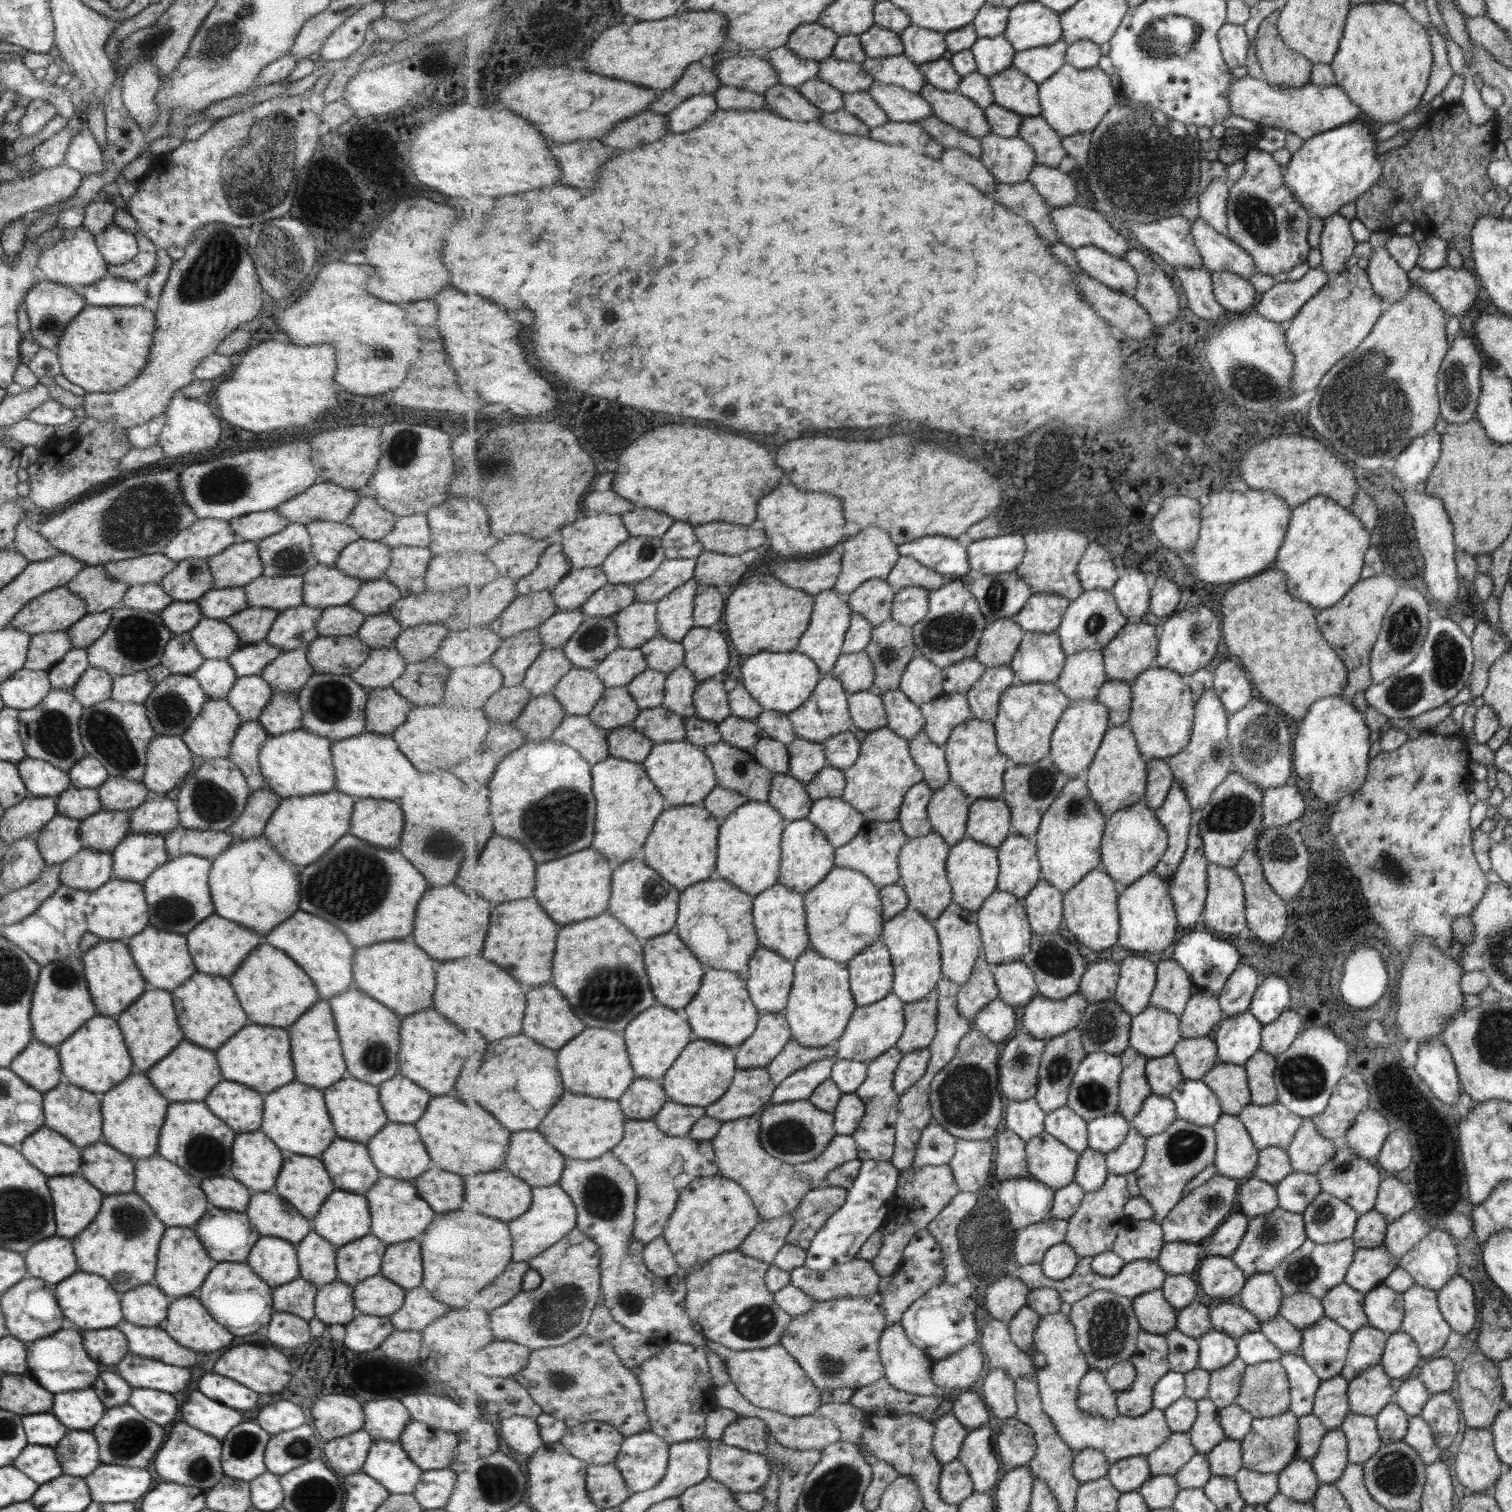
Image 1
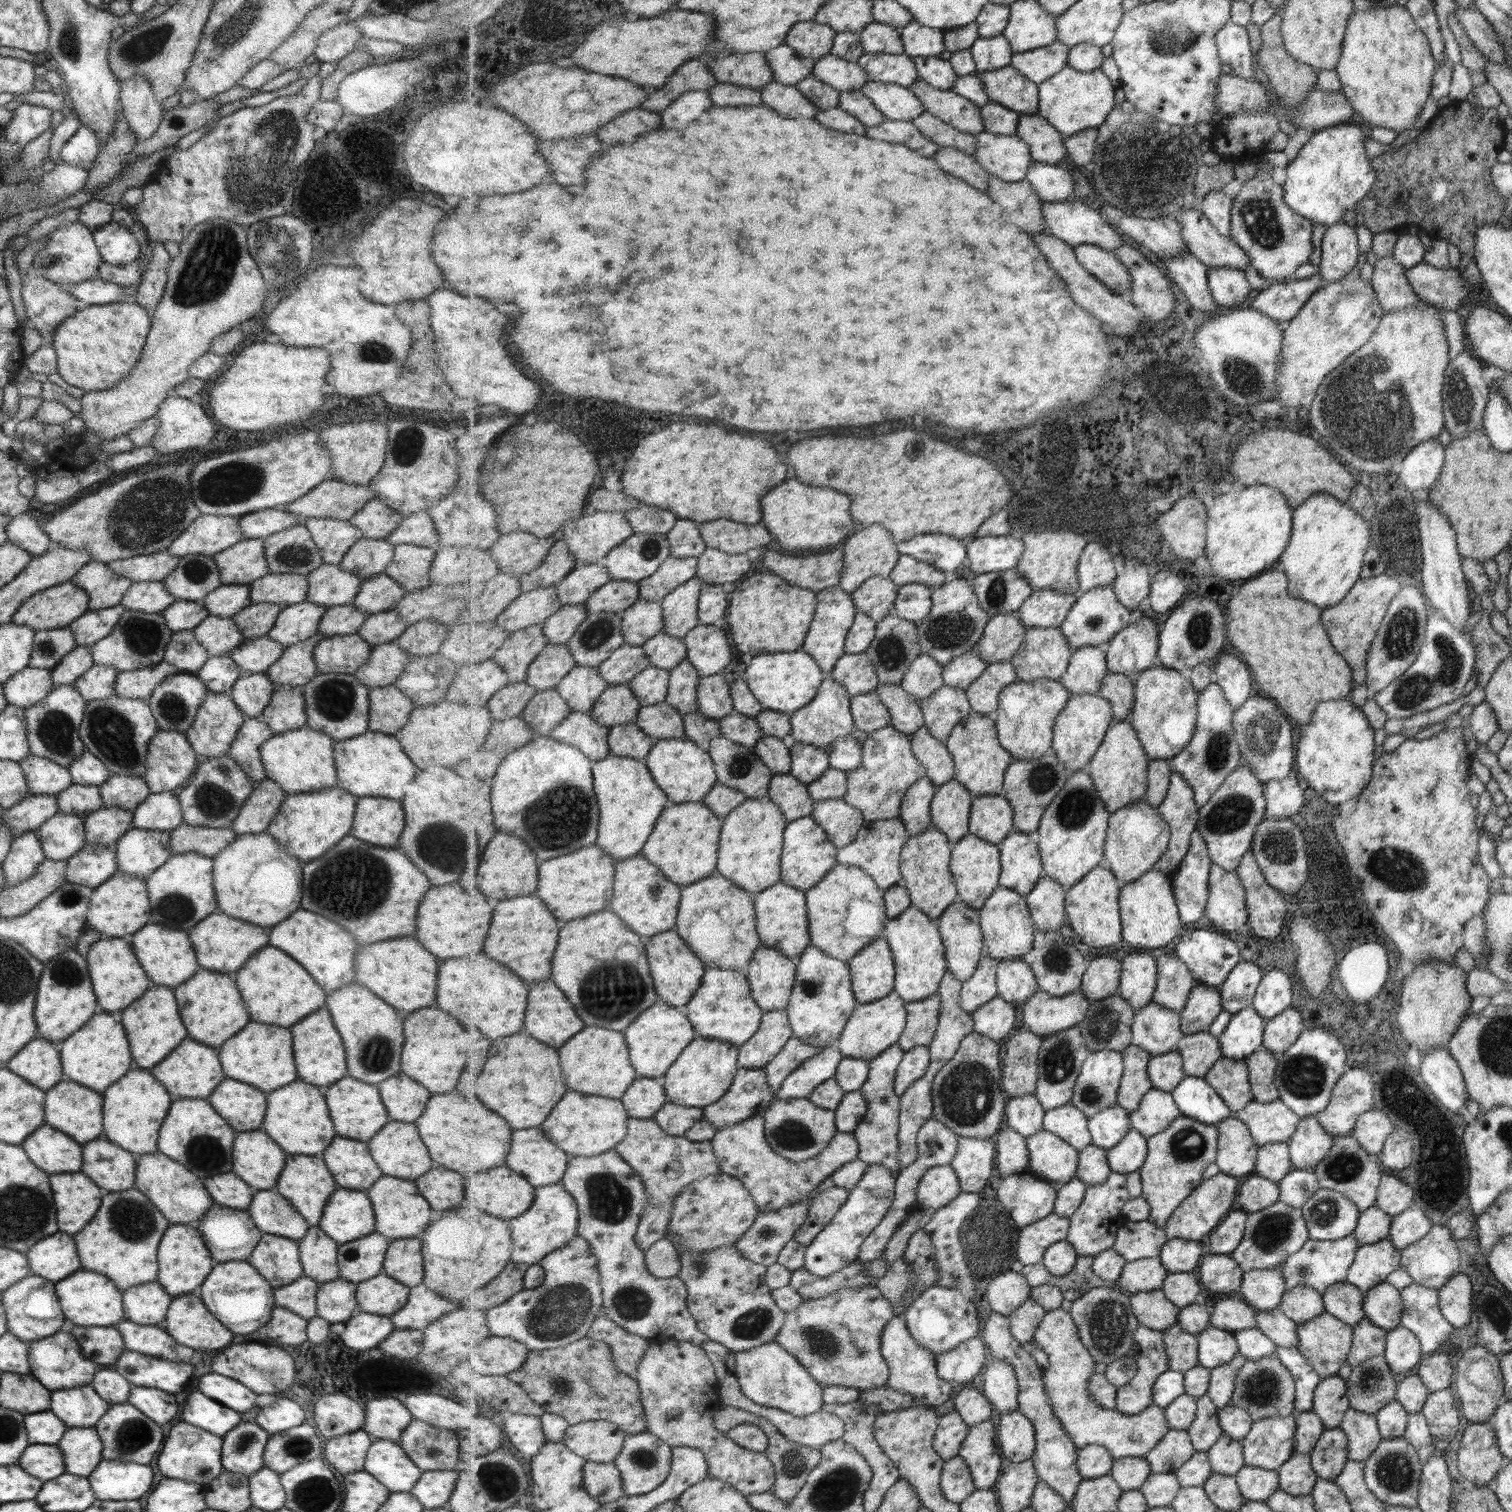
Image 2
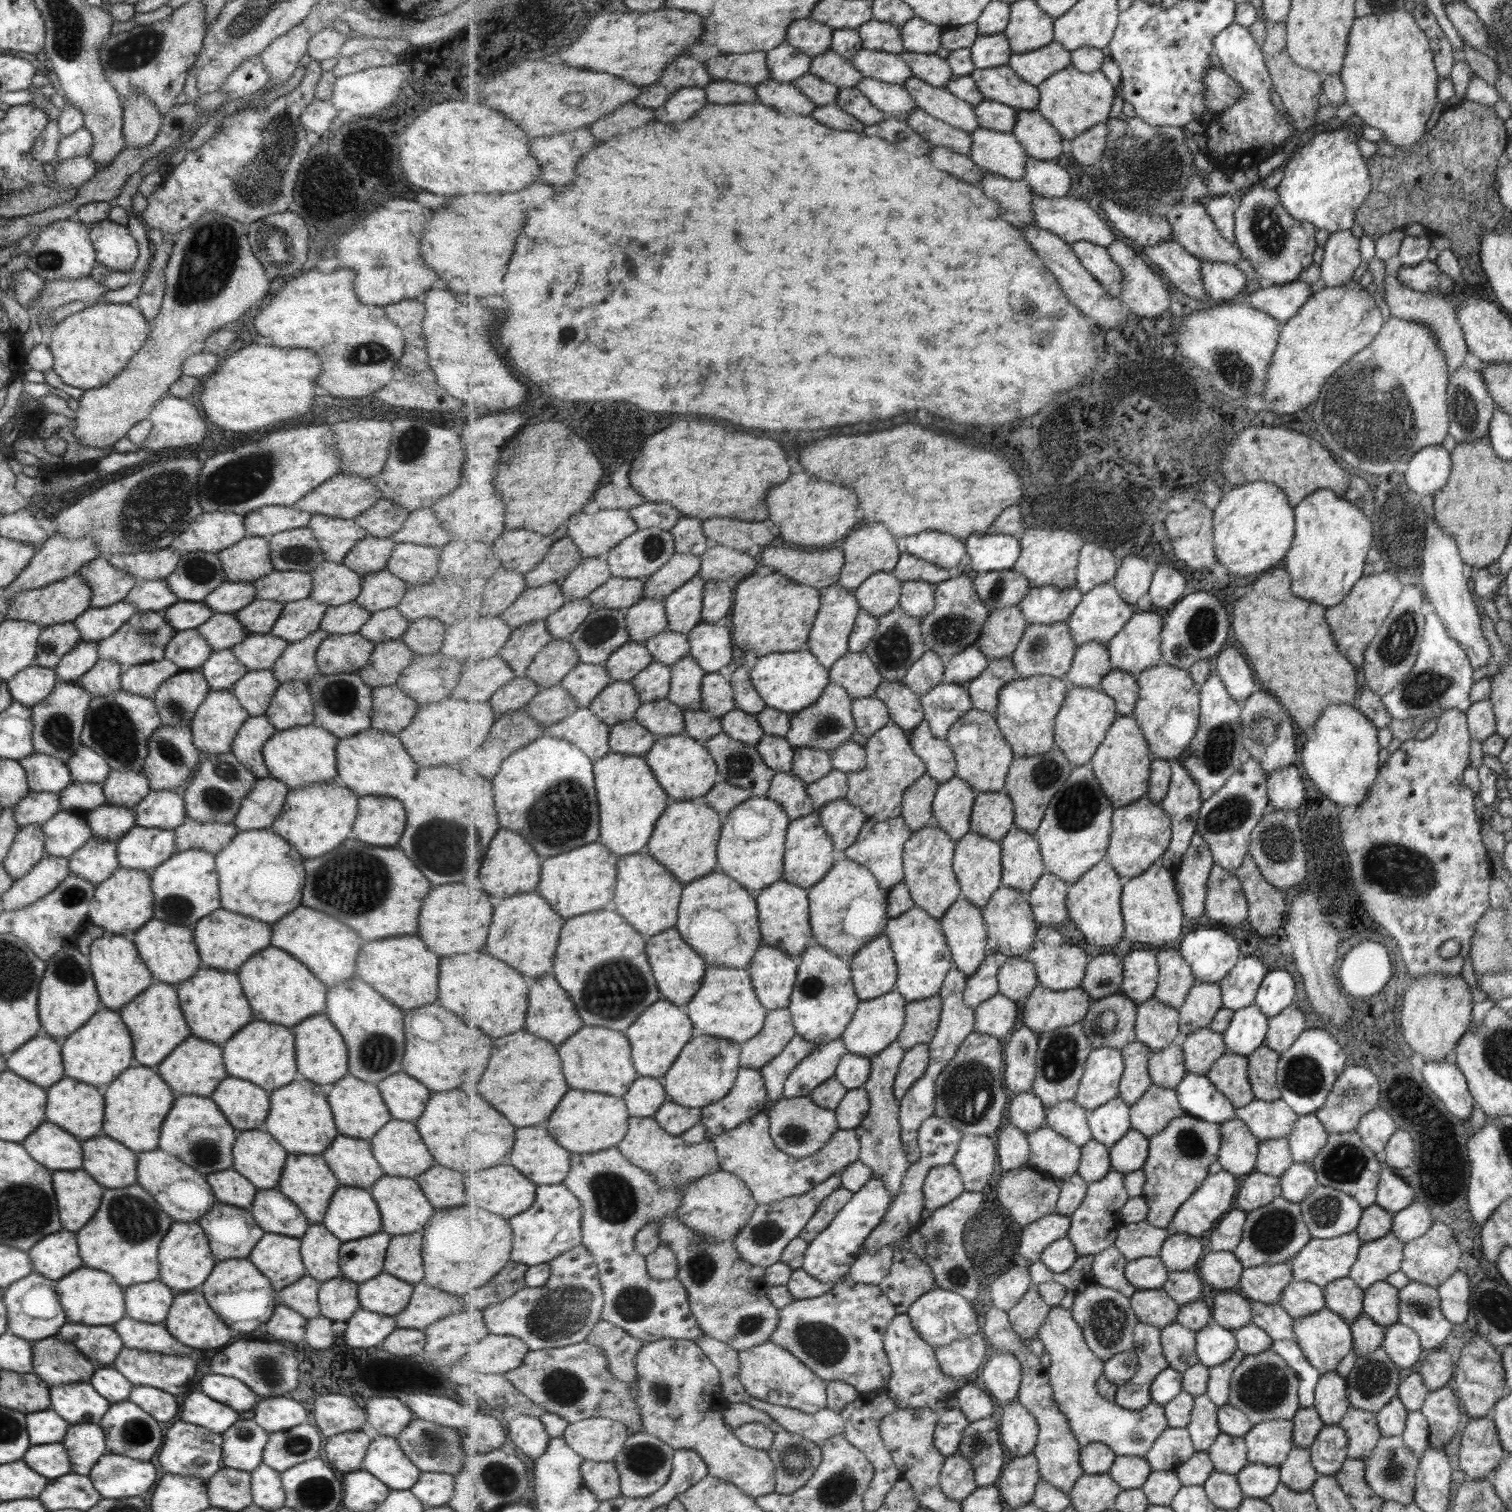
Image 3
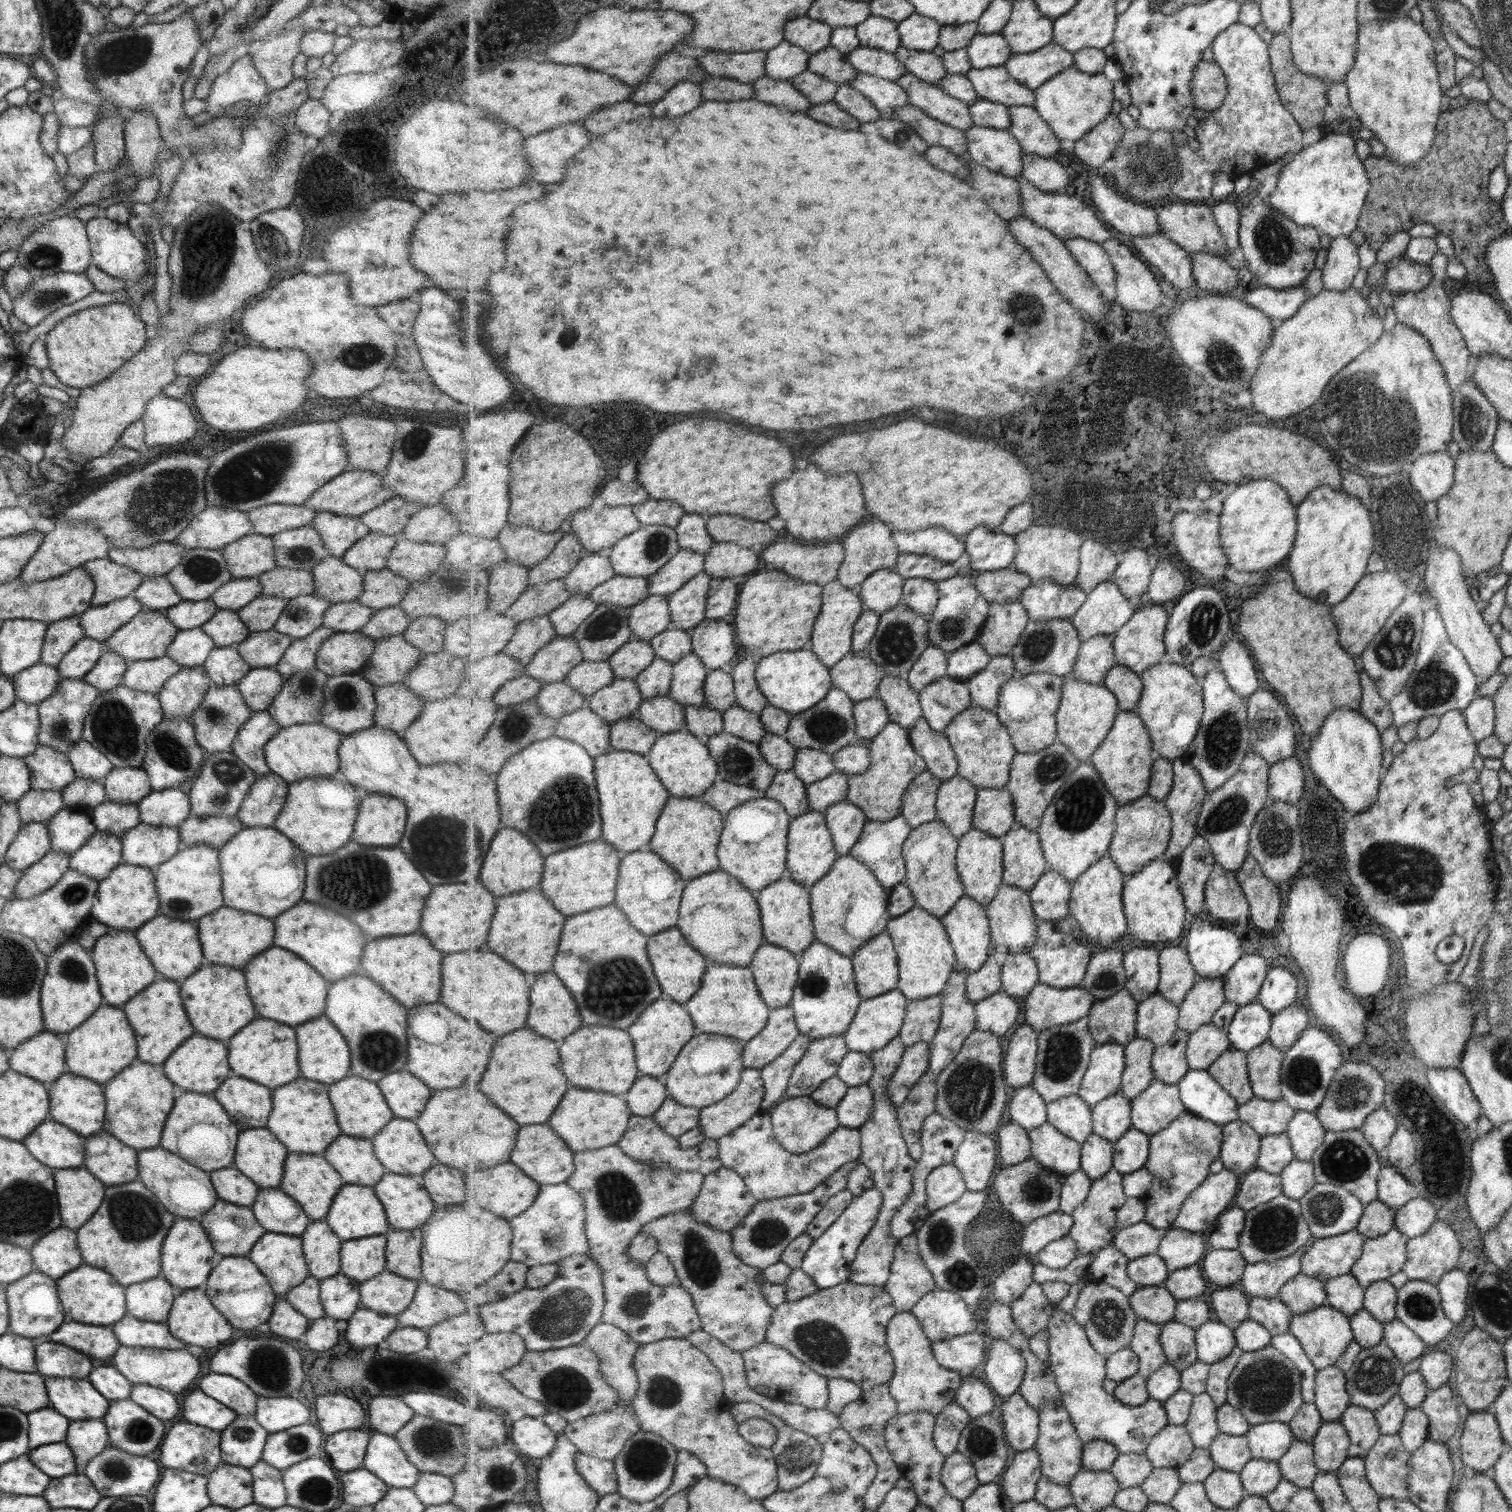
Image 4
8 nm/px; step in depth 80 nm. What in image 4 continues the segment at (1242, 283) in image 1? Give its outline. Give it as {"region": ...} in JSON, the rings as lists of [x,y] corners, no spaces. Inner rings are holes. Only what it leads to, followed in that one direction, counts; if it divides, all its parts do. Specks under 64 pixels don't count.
{"region":[[[1191,253],[1193,276],[1199,288],[1213,295],[1225,295],[1239,284],[1239,272],[1221,257],[1208,253]]]}

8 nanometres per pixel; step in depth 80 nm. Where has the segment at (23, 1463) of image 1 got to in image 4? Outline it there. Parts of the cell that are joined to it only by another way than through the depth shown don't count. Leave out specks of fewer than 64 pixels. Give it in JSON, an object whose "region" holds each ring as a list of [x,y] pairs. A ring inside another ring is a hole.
{"region":[[[64,1442],[38,1446],[27,1453],[33,1466],[51,1479],[74,1473],[75,1461],[71,1449]]]}

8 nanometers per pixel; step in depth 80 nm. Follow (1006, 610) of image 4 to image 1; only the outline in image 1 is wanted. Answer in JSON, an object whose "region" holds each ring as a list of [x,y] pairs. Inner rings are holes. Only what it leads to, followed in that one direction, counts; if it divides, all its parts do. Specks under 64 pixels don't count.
{"region":[[[1000,618],[984,630],[975,658],[987,667],[1009,665],[1017,656],[1026,630],[1013,618]]]}

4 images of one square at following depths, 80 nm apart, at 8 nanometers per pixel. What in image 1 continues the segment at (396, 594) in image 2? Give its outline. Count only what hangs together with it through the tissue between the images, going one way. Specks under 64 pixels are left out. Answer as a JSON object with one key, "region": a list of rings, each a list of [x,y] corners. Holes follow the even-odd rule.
{"region":[[[385,578],[360,584],[348,605],[362,615],[373,616],[390,612],[390,606],[400,598],[400,592]]]}

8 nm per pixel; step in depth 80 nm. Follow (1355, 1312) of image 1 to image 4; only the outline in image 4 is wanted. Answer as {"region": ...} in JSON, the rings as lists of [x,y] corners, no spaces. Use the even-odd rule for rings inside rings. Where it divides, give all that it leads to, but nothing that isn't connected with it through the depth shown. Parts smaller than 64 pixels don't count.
{"region":[[[1342,1274],[1323,1283],[1325,1292],[1324,1304],[1344,1314],[1351,1316],[1362,1308],[1364,1289],[1350,1274]]]}

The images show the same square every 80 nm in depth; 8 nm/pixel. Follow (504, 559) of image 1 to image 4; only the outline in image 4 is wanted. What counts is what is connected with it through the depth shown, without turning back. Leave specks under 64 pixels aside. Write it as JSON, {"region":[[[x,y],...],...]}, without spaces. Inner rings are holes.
{"region":[[[570,518],[557,531],[551,533],[531,526],[509,523],[497,539],[505,551],[507,561],[524,564],[531,569],[553,553],[565,534],[571,532],[573,530]]]}

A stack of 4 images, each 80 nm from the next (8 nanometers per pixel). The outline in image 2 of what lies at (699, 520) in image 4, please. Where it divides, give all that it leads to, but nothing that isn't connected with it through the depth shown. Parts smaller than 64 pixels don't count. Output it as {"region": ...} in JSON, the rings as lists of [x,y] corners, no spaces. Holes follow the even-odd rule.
{"region":[[[678,519],[676,525],[668,532],[672,555],[677,557],[701,557],[708,548],[701,536],[698,523],[691,520]]]}

